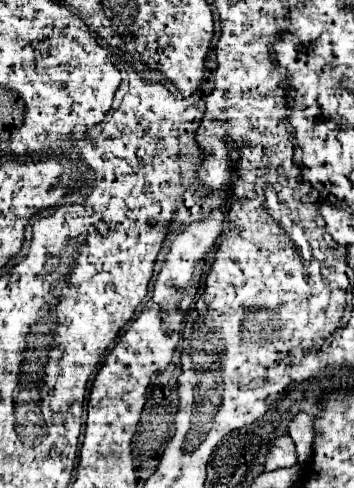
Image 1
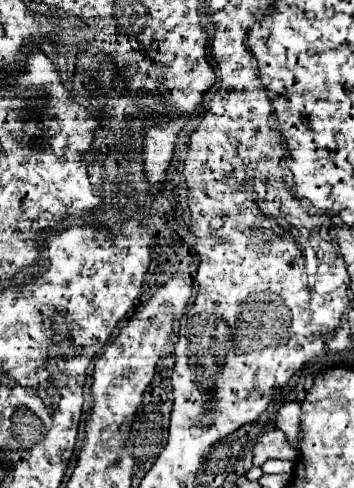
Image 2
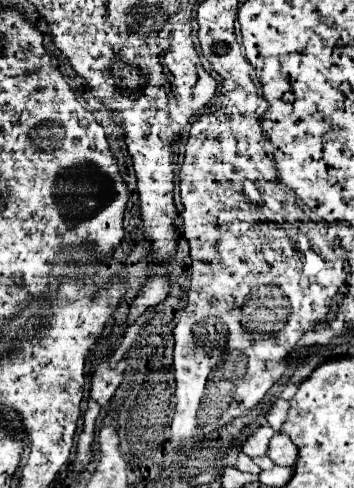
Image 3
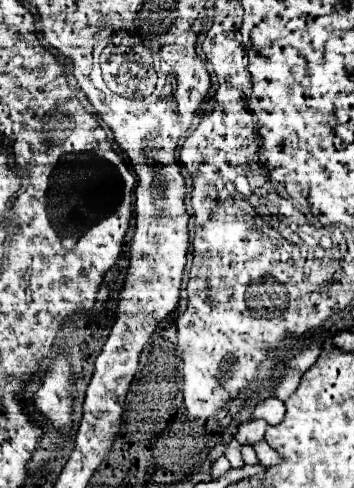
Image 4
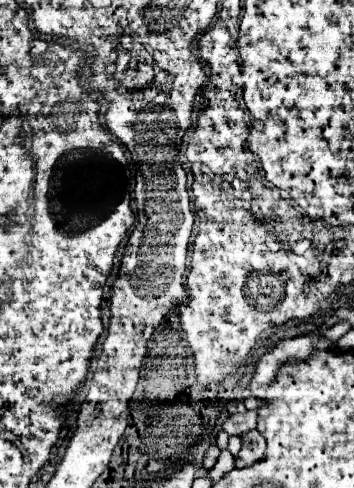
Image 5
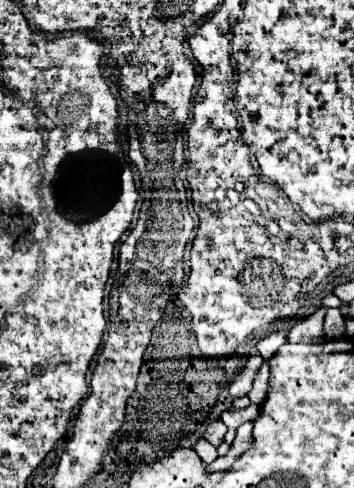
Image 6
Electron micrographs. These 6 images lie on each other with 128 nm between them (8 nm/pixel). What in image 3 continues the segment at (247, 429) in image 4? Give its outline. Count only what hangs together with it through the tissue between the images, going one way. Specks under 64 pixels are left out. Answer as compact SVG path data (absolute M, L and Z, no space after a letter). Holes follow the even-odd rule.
M262 426L258 428L242 446L242 452L248 454L250 458L258 458L258 456L266 456L268 454L268 442L274 436L274 430L270 426Z

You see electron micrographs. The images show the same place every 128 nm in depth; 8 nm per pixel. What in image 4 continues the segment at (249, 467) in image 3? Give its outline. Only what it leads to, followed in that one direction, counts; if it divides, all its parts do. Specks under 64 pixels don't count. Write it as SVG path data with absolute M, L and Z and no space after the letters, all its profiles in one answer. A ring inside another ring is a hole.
M230 440L228 450L226 450L226 458L230 460L232 468L242 468L242 466L246 466L246 462L242 460L242 446L240 446L236 440Z

